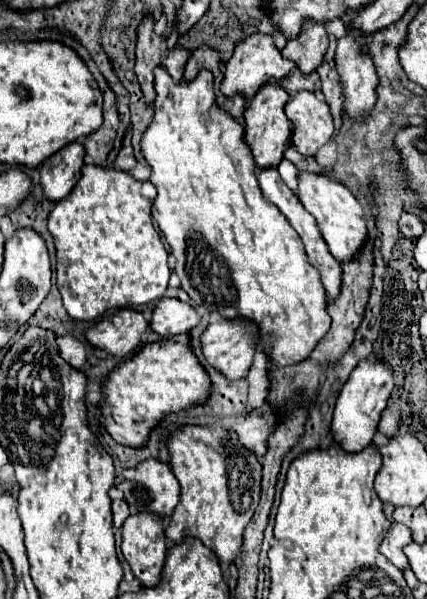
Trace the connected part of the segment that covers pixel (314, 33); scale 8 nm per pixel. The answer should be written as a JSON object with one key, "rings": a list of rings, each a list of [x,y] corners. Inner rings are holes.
{"rings":[[[304,20],[300,36],[288,40],[282,54],[294,60],[296,66],[304,74],[308,74],[320,66],[326,48],[328,48],[328,36],[324,24],[314,20]]]}

